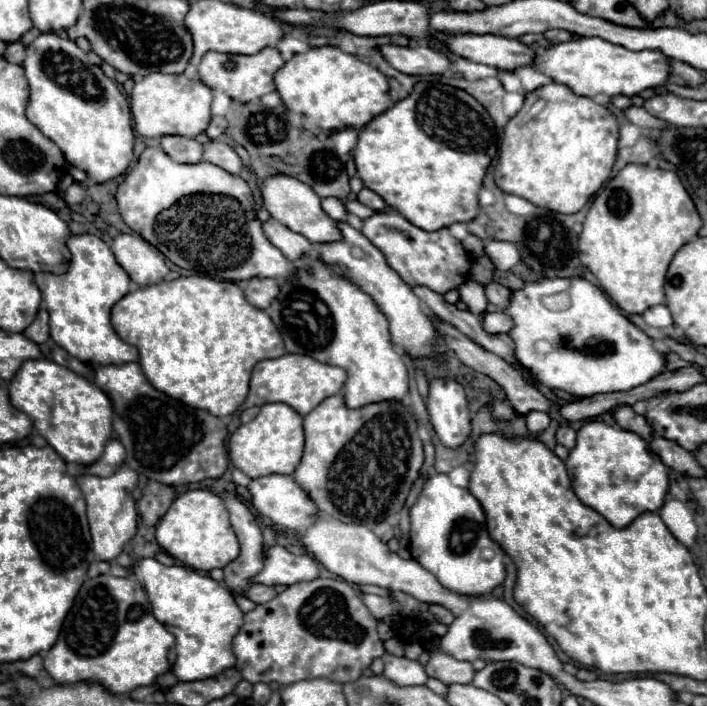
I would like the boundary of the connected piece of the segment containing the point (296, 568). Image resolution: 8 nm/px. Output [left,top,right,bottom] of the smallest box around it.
[252,545,318,585]

